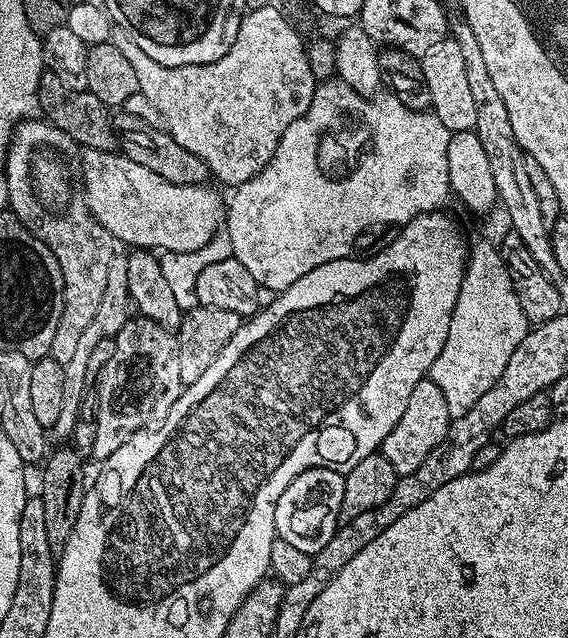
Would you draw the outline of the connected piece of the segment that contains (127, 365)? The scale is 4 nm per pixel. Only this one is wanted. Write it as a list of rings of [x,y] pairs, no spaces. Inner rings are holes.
[[[137,314],[119,330],[115,354],[100,369],[97,380],[97,421],[91,424],[91,455],[97,462],[106,460],[127,438],[144,428],[152,428],[175,406],[183,387],[179,378],[179,346],[170,329]]]

